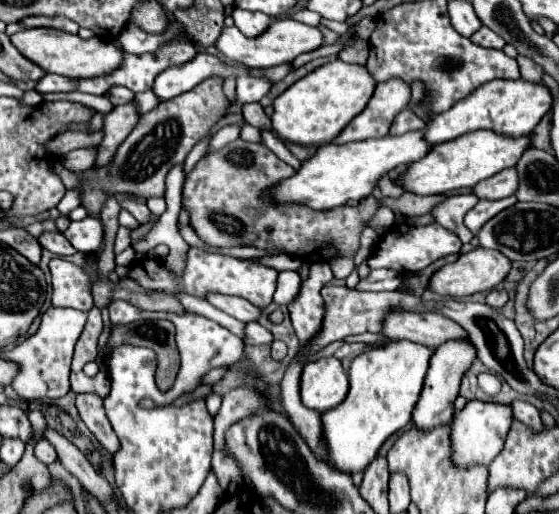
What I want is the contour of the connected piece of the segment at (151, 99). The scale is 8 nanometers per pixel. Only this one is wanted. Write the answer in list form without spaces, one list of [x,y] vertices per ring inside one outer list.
[[[147,90],[147,92],[143,92],[143,94],[137,94],[135,100],[137,100],[137,104],[139,104],[141,114],[145,114],[145,112],[149,112],[153,106],[159,106],[159,104],[161,104],[161,98],[159,98],[153,90]]]

